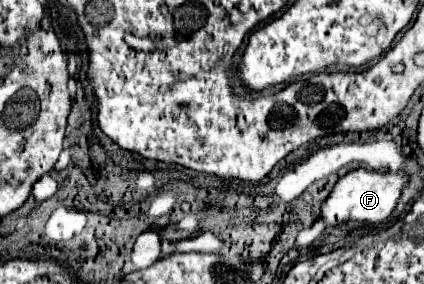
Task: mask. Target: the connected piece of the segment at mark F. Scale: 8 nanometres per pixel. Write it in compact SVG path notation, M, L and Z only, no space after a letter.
M368 168L350 170L346 176L342 176L338 180L332 194L322 204L320 218L324 218L328 226L336 226L336 224L348 222L348 220L370 222L370 224L384 222L396 208L398 198L406 184L408 184L408 172L404 168L400 168L396 172L390 172L390 170L378 172L378 170L368 170Z

